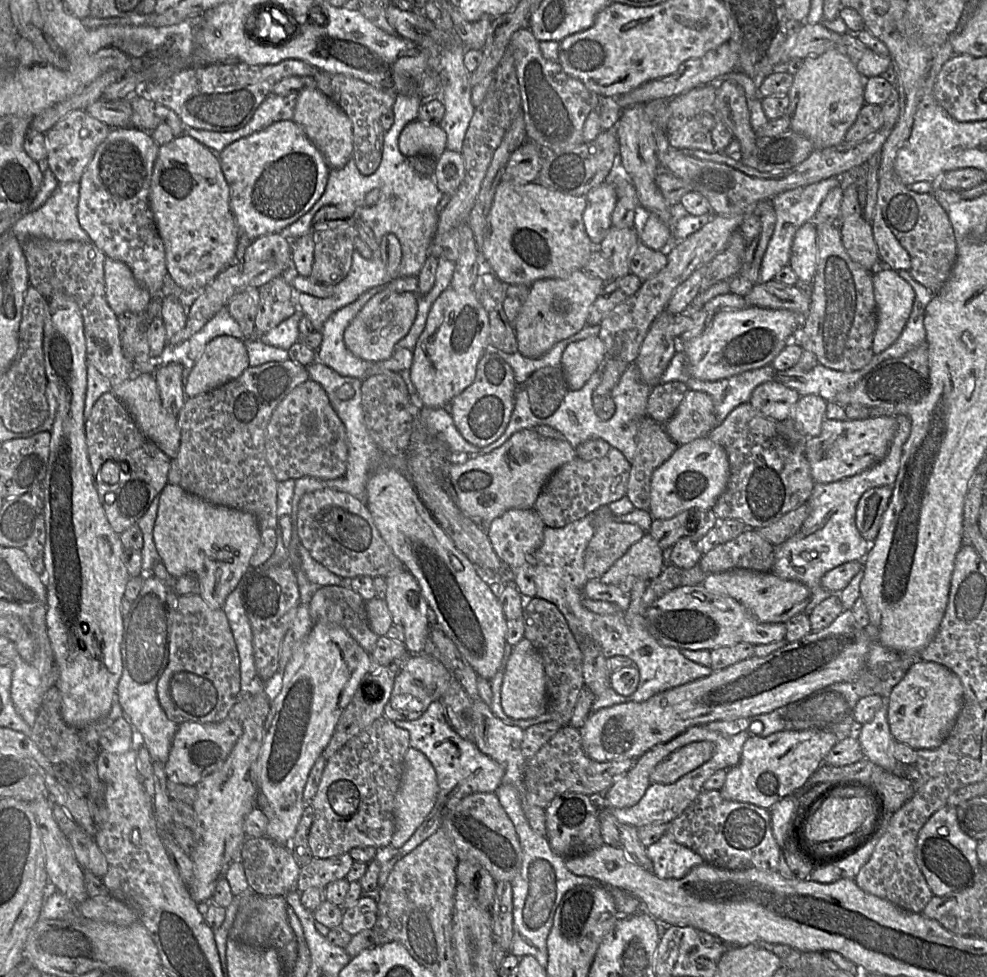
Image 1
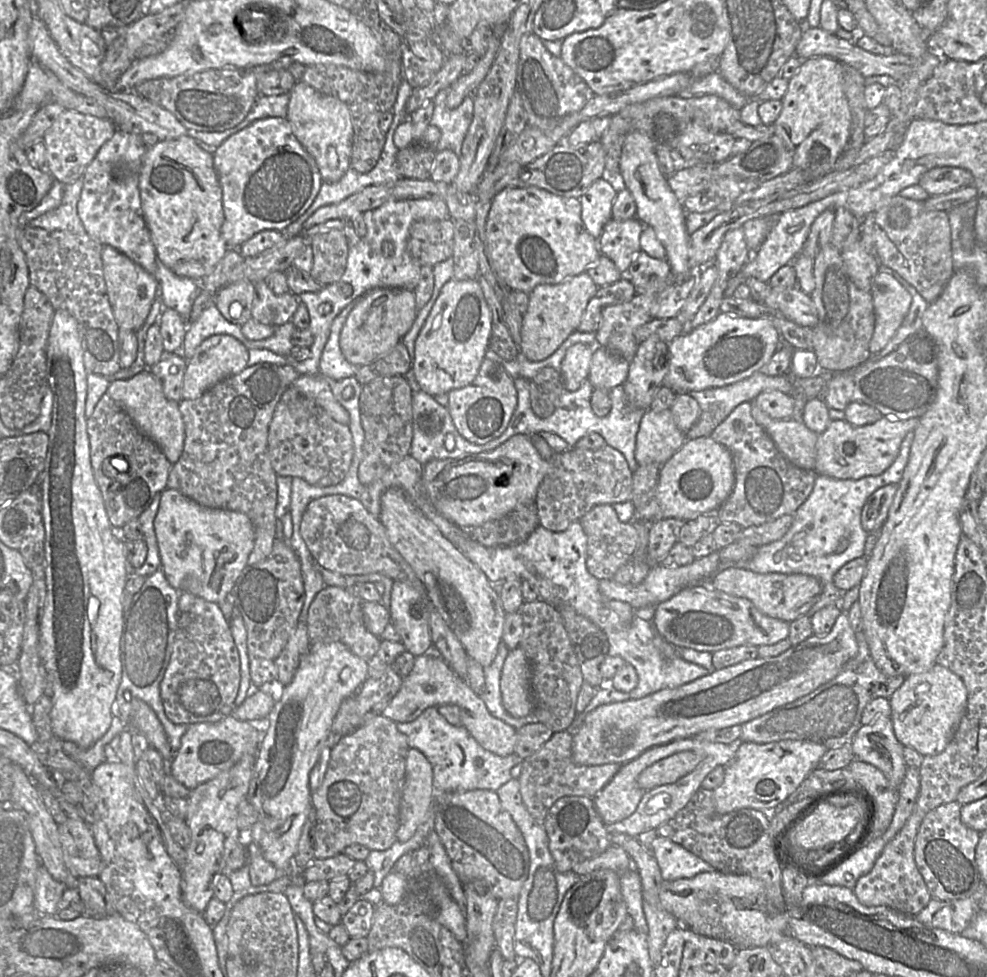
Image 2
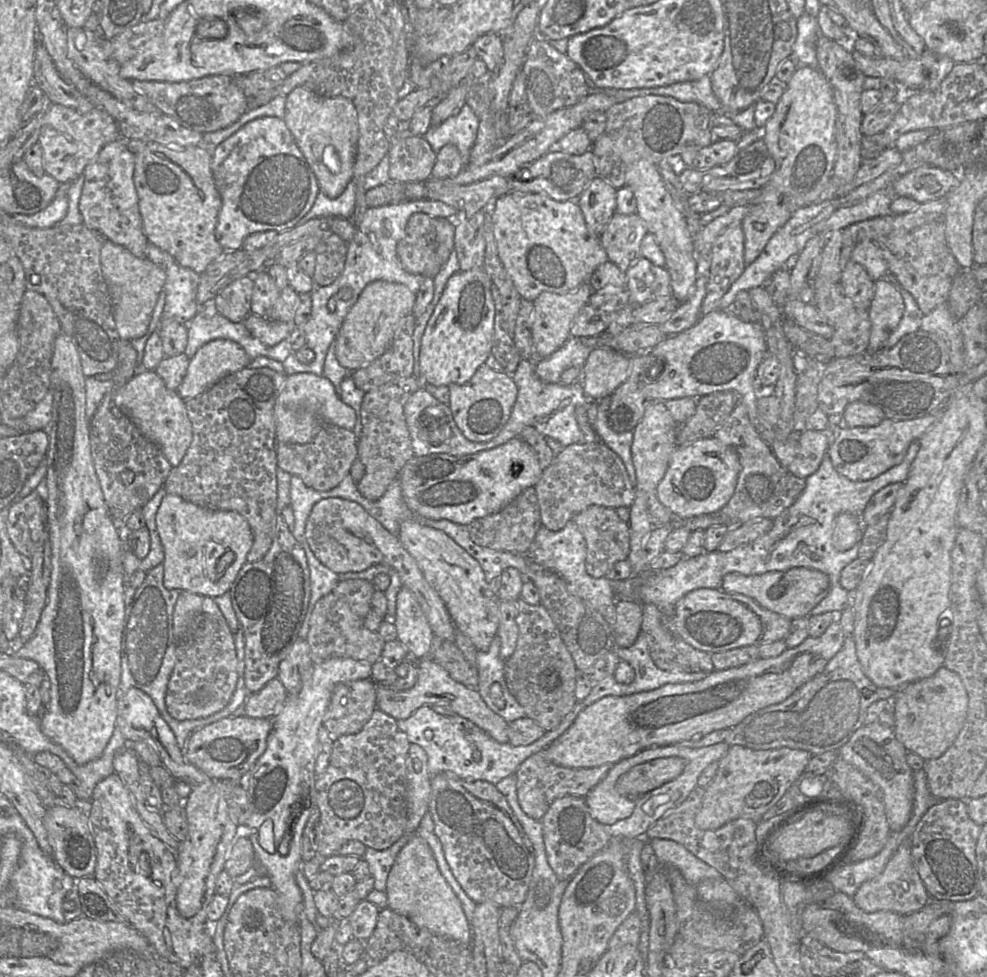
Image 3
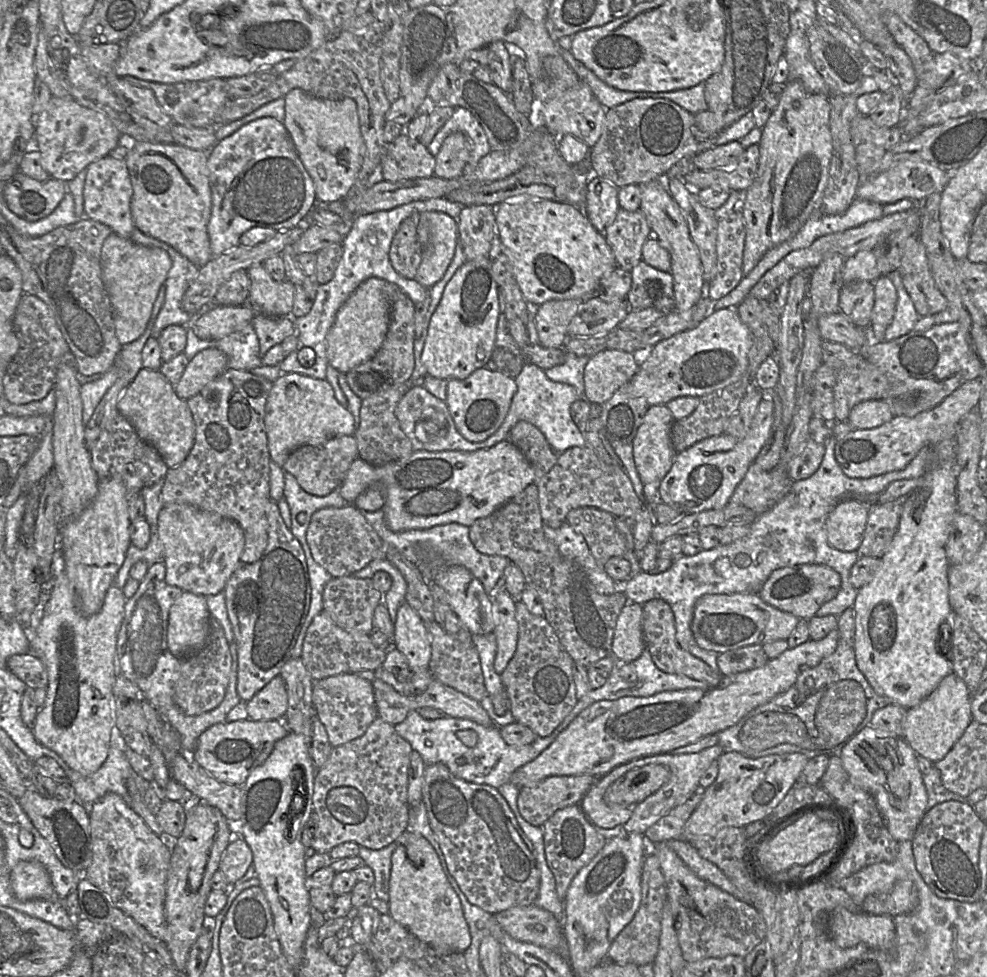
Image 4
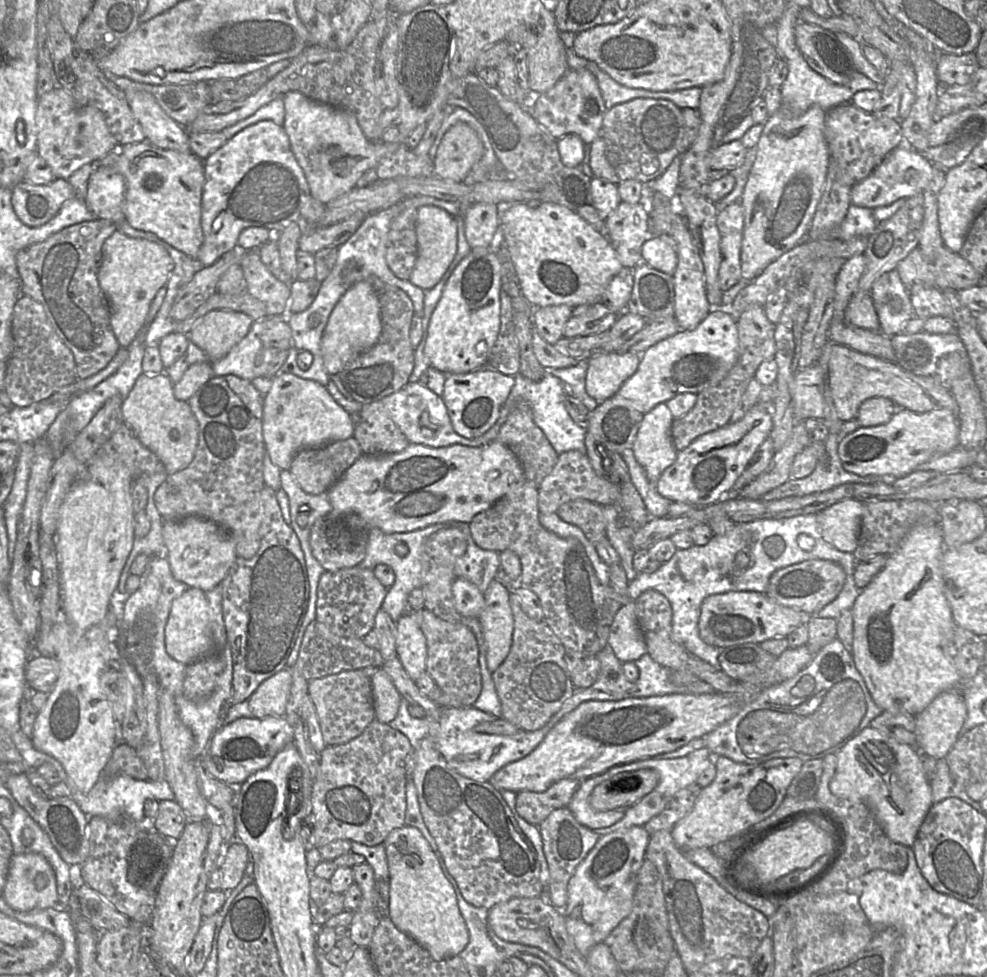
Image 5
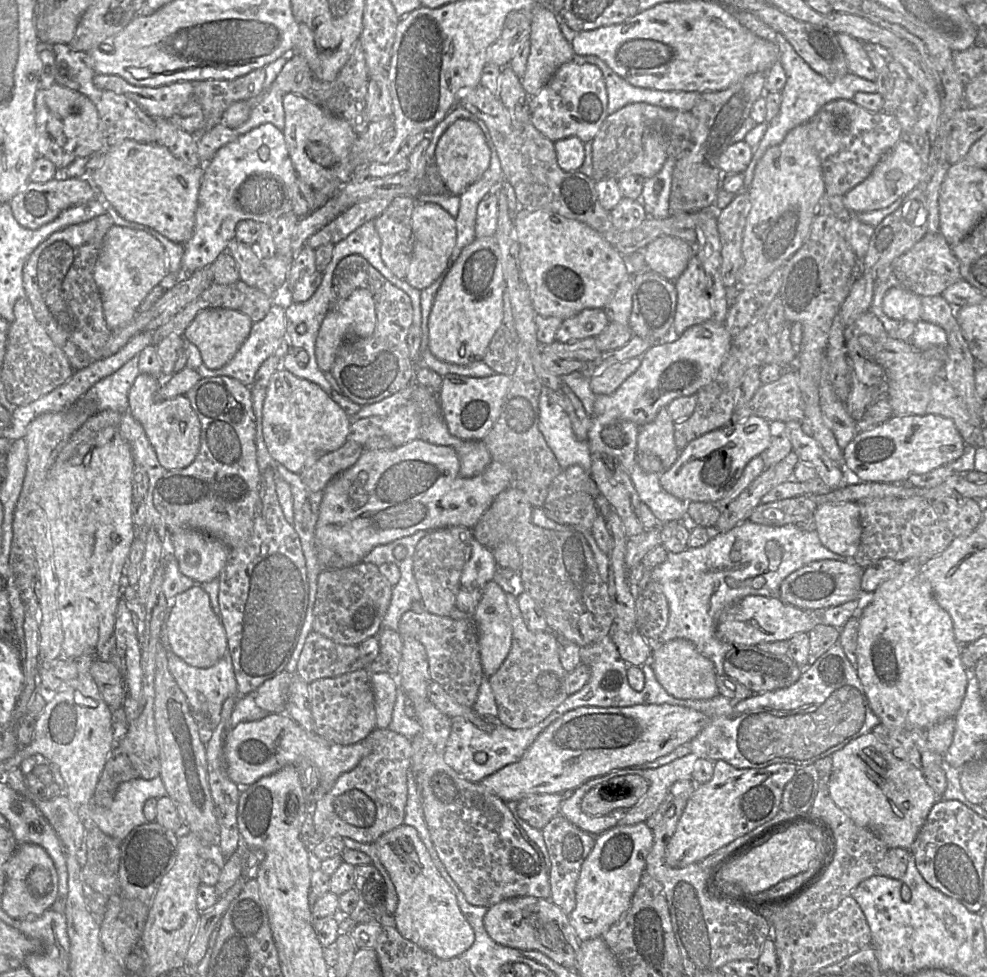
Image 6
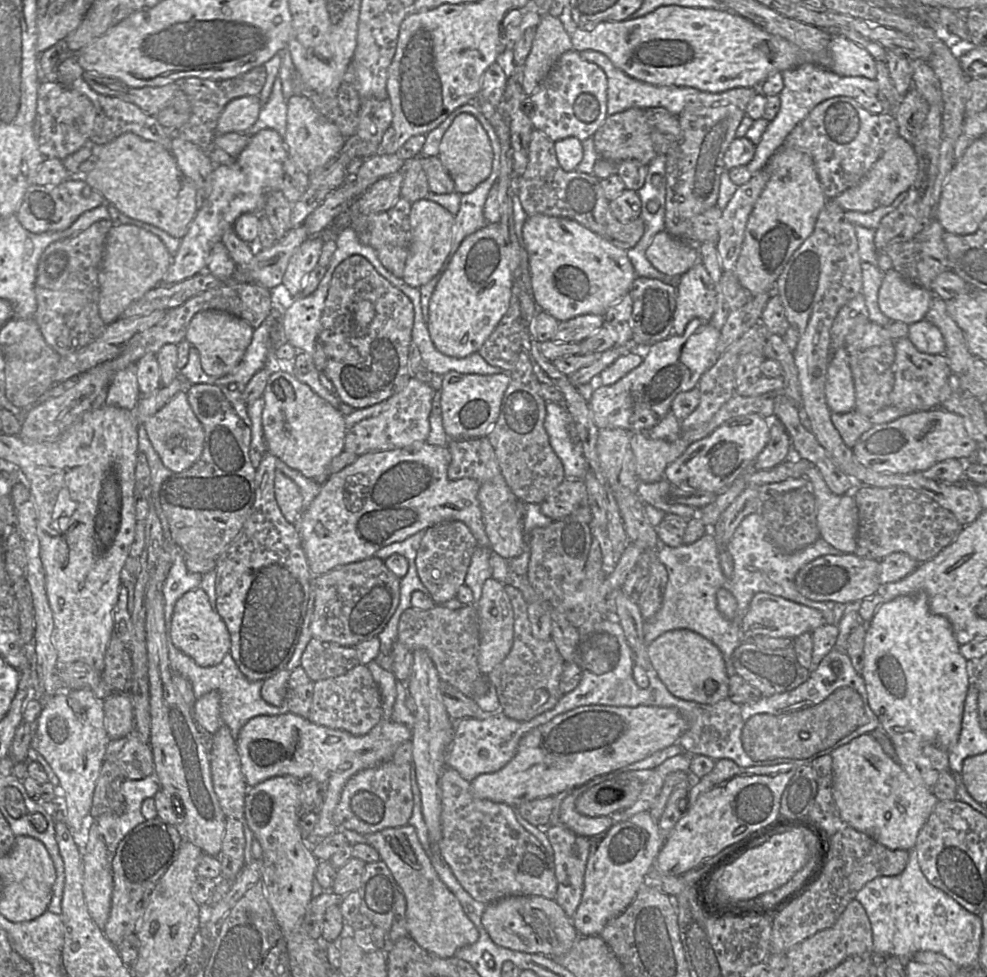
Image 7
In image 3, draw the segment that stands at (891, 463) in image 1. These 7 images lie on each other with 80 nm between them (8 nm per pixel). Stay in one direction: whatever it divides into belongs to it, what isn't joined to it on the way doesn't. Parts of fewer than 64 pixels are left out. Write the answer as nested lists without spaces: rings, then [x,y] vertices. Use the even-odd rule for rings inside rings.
[[[919,440],[911,442],[901,463],[882,474],[868,479],[852,481],[834,468],[826,454],[818,469],[805,478],[806,486],[795,502],[773,519],[770,531],[753,542],[742,544],[730,551],[714,550],[695,557],[684,557],[674,566],[665,570],[650,572],[635,593],[635,599],[642,605],[652,603],[657,606],[666,619],[672,618],[679,599],[699,588],[722,589],[723,577],[731,572],[743,575],[759,575],[769,571],[787,571],[794,567],[819,570],[829,577],[830,590],[817,604],[810,615],[825,612],[841,612],[851,604],[852,594],[840,584],[842,569],[858,557],[860,542],[844,552],[837,551],[832,543],[835,518],[840,513],[851,513],[859,518],[871,497],[891,483],[904,483],[909,468],[919,450]]]

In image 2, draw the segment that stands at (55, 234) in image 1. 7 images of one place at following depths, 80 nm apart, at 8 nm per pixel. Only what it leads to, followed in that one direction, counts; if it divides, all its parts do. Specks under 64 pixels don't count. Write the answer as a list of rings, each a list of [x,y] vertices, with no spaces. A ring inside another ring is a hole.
[[[82,177],[71,184],[64,185],[60,206],[33,219],[28,226],[47,231],[68,231],[73,234],[85,234],[86,231],[77,210],[83,183]]]

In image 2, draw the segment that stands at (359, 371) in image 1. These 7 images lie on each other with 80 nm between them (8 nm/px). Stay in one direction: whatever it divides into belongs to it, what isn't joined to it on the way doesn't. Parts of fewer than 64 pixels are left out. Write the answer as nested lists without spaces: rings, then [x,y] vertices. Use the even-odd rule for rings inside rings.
[[[367,293],[353,299],[333,320],[330,335],[323,349],[319,374],[335,380],[354,377],[359,367],[349,363],[340,349],[340,335],[349,313]]]

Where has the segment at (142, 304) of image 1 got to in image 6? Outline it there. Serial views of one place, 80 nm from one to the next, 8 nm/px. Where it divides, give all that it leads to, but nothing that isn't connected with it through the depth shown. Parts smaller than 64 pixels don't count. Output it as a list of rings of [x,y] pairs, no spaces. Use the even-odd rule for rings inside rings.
[[[113,225],[104,238],[94,269],[108,328],[116,330],[130,322],[139,312],[142,301],[156,286],[174,286],[181,276],[169,273],[167,253],[155,237],[142,230]]]

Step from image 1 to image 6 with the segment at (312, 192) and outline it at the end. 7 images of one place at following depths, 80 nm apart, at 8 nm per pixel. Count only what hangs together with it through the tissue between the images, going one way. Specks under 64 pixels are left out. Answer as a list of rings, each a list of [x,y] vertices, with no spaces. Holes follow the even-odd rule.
[[[263,124],[239,136],[235,141],[221,147],[203,166],[204,176],[198,197],[194,233],[184,244],[181,277],[211,266],[217,257],[227,250],[231,240],[235,239],[236,226],[240,221],[252,220],[270,225],[282,215],[292,211],[291,185],[298,176],[288,152],[284,133],[273,124]]]

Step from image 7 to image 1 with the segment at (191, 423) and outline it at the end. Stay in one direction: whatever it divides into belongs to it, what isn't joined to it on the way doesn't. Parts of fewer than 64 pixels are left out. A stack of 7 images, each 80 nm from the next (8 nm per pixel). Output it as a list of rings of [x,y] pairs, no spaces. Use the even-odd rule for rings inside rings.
[[[134,374],[128,380],[113,386],[111,392],[124,403],[141,432],[170,459],[175,458],[179,451],[181,438],[178,417],[169,413],[162,406],[159,389],[153,374]]]

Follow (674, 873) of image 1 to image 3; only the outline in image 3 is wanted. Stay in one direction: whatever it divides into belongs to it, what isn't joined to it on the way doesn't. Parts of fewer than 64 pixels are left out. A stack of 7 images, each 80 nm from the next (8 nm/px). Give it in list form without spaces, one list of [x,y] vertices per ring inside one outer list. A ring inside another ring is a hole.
[[[655,838],[649,842],[661,867],[678,869],[686,881],[692,885],[696,885],[703,879],[722,877],[715,868],[673,840]]]

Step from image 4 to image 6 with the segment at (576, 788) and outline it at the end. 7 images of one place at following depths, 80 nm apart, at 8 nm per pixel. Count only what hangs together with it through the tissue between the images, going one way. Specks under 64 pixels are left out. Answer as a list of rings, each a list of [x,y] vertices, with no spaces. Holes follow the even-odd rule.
[[[534,794],[518,801],[516,812],[528,824],[542,829],[559,813],[567,794]]]

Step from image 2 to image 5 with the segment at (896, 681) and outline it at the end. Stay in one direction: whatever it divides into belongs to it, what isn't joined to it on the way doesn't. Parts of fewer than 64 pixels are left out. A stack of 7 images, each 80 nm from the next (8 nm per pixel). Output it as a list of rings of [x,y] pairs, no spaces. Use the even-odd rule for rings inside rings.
[[[837,637],[815,654],[812,661],[792,678],[764,689],[731,719],[702,739],[712,753],[743,764],[760,764],[774,758],[800,758],[803,762],[835,754],[859,734],[883,710],[876,705],[852,654]]]

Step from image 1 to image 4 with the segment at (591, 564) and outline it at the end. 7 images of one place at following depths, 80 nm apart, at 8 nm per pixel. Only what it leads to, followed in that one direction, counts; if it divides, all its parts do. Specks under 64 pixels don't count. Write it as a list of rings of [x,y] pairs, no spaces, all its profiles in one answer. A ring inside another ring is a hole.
[[[580,507],[568,512],[566,522],[573,530],[583,535],[599,566],[604,566],[611,557],[623,557],[626,550],[625,539],[617,530],[615,516],[611,513],[596,507]]]

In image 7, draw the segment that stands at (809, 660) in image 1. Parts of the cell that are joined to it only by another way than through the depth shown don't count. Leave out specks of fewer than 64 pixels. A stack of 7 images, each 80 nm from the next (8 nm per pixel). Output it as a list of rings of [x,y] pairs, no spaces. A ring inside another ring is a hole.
[[[580,706],[530,730],[520,740],[514,757],[503,768],[494,773],[481,774],[470,782],[471,793],[478,799],[504,803],[513,808],[538,798],[548,796],[560,798],[597,776],[639,762],[657,751],[674,745],[688,728],[688,721],[672,707]]]

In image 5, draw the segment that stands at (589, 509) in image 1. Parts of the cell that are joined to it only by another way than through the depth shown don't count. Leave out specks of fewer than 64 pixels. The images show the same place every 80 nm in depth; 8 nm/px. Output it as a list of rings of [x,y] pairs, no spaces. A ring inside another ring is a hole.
[[[570,450],[559,455],[551,473],[540,484],[538,488],[539,511],[542,514],[553,514],[562,504],[577,499],[585,499],[600,506],[613,505],[617,507],[632,520],[631,527],[635,530],[651,518],[632,481],[615,485],[595,473],[585,453]]]

